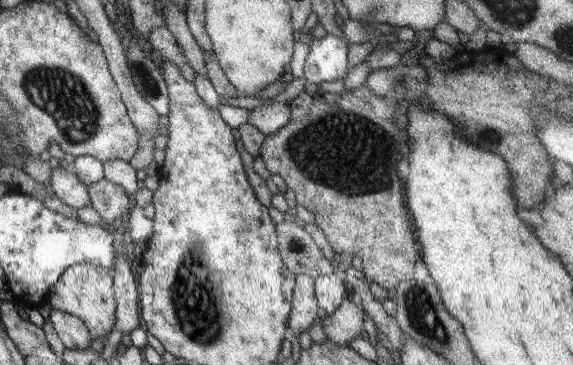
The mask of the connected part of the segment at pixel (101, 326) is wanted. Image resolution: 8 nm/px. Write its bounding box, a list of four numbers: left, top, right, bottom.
[49,263,116,339]

